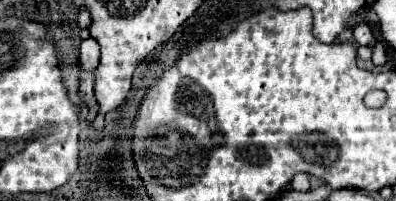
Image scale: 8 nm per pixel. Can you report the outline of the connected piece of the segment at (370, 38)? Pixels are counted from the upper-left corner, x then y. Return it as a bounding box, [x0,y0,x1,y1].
[354,23,376,47]

